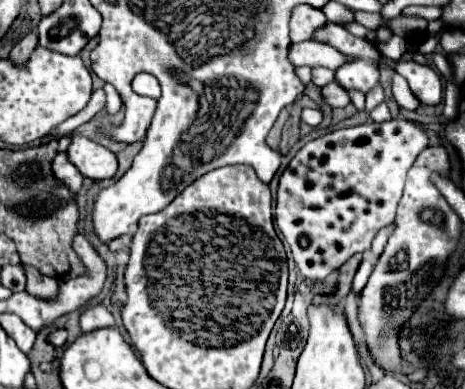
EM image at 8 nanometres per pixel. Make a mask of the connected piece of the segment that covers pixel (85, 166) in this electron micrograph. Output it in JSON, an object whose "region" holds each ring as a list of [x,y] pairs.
{"region":[[[71,133],[71,145],[67,147],[69,161],[81,171],[83,177],[89,179],[109,179],[117,171],[117,157],[93,143],[91,139],[81,139],[79,133]]]}

